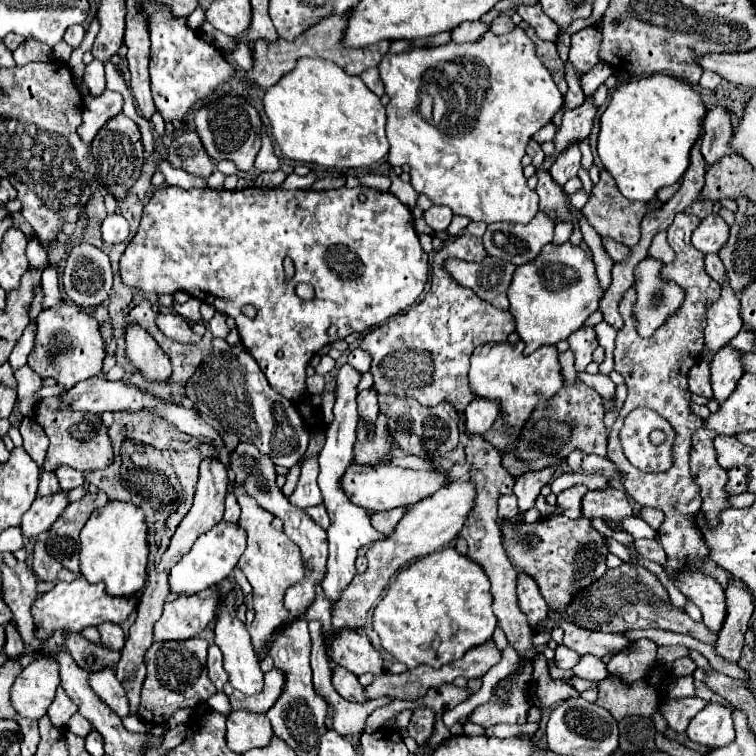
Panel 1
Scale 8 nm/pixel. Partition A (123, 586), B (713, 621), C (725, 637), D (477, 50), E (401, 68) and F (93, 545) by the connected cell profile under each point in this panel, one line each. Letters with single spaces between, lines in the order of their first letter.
A F
B
C
D E

